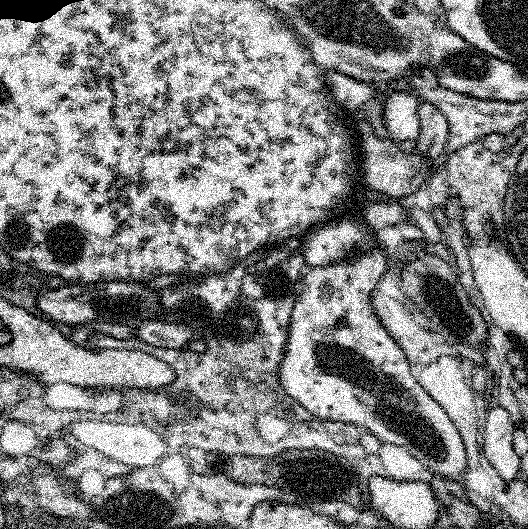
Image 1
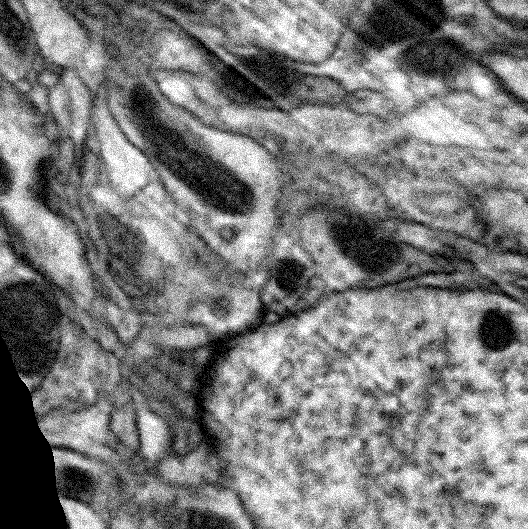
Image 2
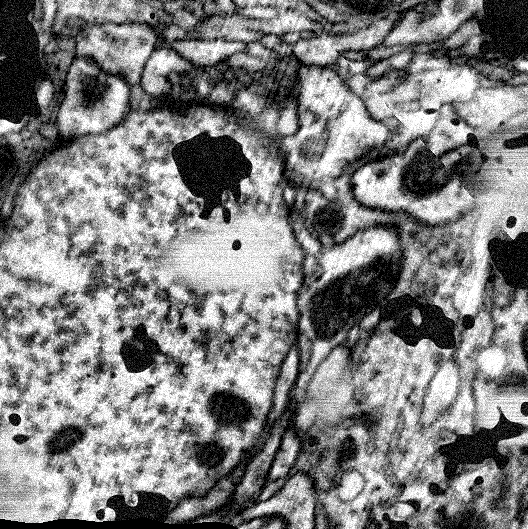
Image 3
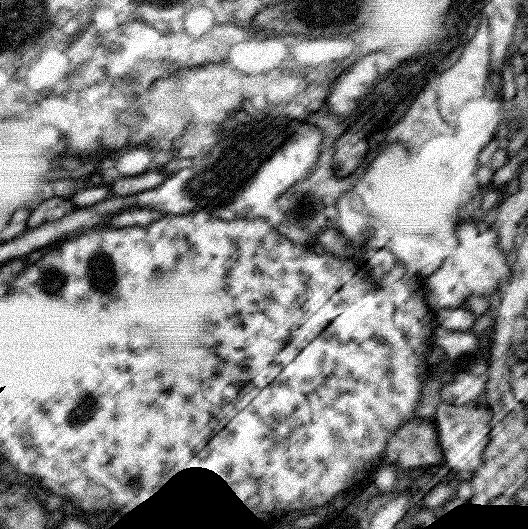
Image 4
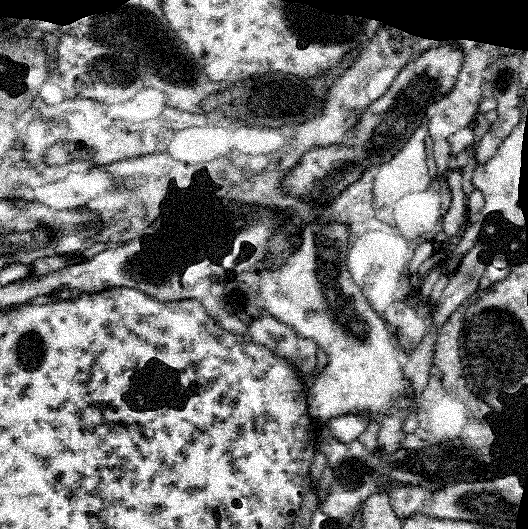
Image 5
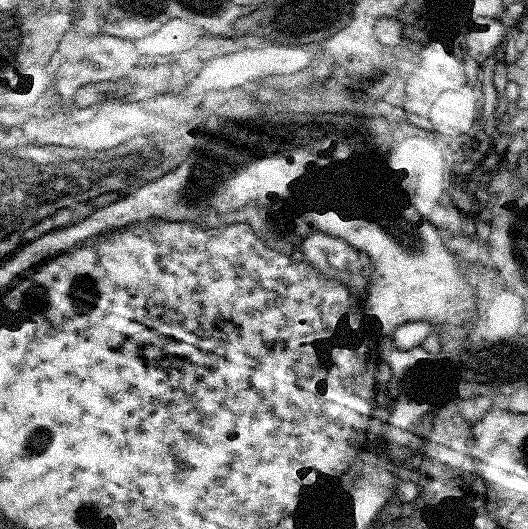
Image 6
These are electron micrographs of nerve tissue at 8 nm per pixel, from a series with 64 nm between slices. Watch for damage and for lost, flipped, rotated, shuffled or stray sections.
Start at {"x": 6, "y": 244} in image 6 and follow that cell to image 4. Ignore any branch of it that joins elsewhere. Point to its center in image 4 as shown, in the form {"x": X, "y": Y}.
{"x": 52, "y": 210}

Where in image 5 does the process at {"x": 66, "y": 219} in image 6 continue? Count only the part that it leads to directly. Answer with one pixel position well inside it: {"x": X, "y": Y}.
{"x": 51, "y": 264}

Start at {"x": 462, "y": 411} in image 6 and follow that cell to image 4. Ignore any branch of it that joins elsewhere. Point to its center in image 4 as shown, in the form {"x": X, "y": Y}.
{"x": 524, "y": 376}

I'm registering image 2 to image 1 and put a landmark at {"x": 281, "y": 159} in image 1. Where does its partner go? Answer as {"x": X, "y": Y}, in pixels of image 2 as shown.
{"x": 277, "y": 400}

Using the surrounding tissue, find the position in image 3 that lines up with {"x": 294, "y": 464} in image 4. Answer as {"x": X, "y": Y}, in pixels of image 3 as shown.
{"x": 52, "y": 220}

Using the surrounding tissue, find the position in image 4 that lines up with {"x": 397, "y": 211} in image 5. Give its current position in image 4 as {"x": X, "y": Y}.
{"x": 459, "y": 114}

